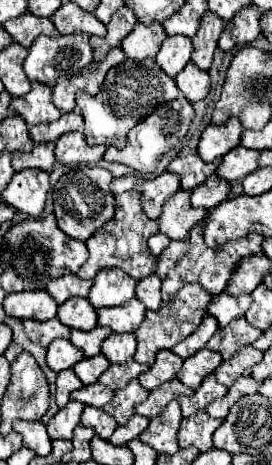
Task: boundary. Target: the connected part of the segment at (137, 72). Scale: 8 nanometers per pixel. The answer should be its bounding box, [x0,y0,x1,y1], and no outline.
[75,58,179,148]

